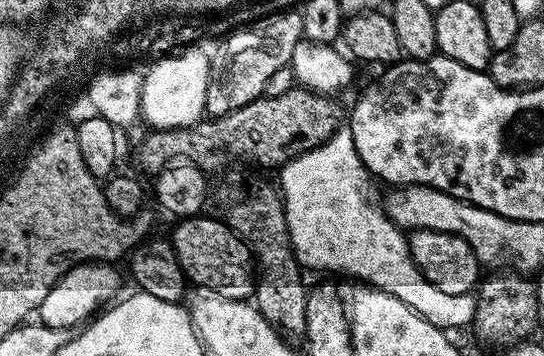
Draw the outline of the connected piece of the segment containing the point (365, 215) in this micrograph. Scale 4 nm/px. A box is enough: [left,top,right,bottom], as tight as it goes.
[278,127,477,330]

